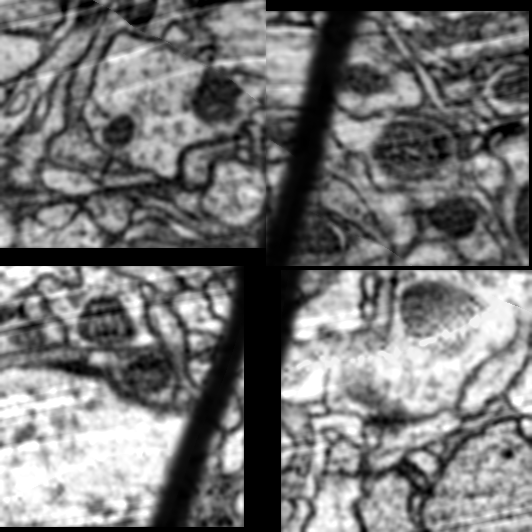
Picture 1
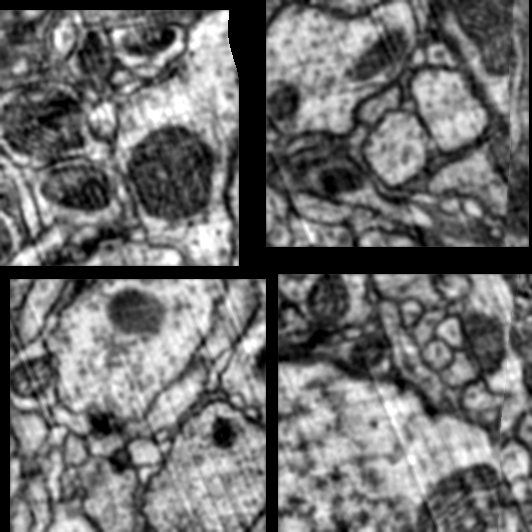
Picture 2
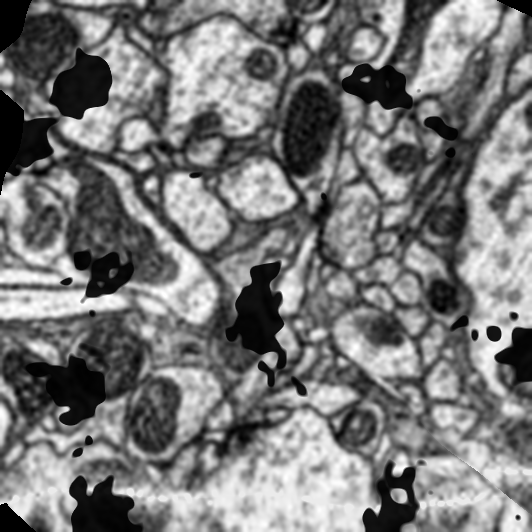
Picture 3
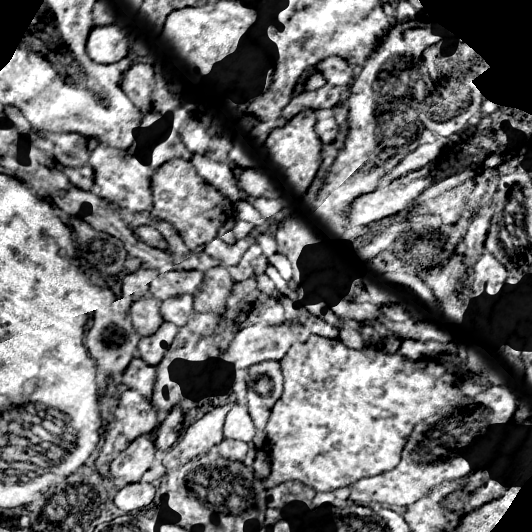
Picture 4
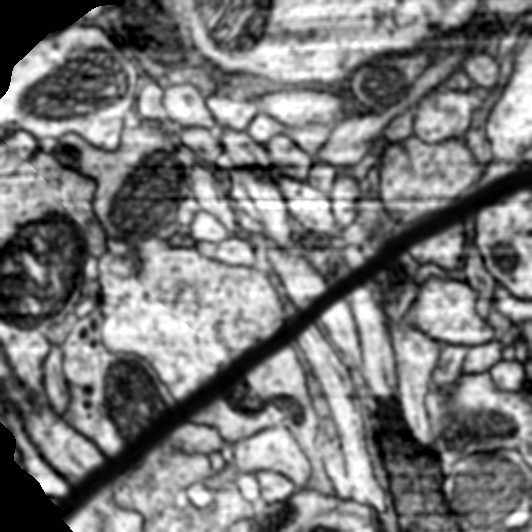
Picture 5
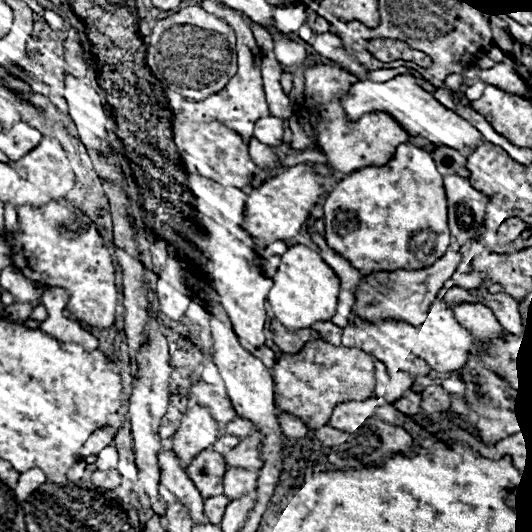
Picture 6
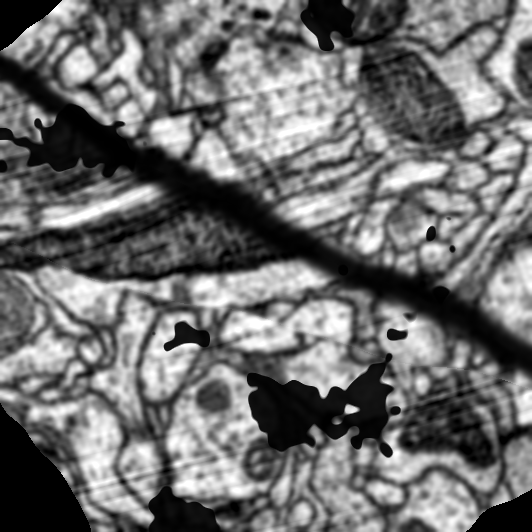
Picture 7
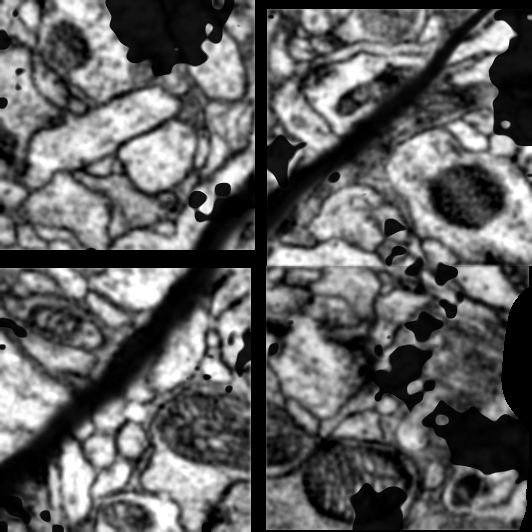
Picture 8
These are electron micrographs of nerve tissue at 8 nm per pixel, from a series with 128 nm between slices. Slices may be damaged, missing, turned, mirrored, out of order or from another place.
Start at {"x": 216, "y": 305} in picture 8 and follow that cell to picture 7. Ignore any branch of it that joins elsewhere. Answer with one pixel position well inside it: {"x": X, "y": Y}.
{"x": 329, "y": 177}

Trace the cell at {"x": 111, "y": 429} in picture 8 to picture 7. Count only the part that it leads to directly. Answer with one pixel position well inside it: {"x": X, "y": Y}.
{"x": 472, "y": 176}

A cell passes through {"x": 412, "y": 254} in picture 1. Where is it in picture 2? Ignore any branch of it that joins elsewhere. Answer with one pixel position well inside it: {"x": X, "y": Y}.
{"x": 45, "y": 292}

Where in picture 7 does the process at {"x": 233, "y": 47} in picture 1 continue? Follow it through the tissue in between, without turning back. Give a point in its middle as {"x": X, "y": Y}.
{"x": 142, "y": 466}

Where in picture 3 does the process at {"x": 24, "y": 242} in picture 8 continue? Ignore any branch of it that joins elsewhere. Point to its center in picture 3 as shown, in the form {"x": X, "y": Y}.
{"x": 434, "y": 141}

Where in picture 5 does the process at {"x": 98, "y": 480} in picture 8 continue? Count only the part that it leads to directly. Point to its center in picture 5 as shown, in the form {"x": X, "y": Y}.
{"x": 149, "y": 105}

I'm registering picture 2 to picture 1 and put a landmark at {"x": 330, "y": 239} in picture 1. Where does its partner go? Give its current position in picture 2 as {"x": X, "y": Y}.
{"x": 11, "y": 240}

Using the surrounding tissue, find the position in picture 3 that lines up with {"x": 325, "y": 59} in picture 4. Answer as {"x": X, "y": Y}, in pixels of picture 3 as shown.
{"x": 131, "y": 127}

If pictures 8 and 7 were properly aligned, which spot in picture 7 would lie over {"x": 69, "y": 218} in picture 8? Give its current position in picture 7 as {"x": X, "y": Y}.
{"x": 435, "y": 337}

